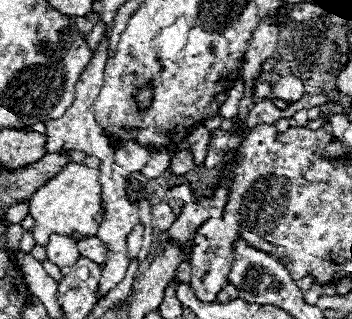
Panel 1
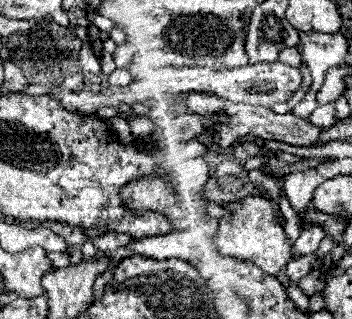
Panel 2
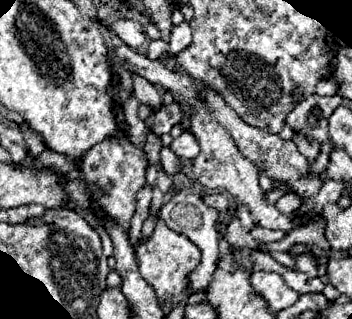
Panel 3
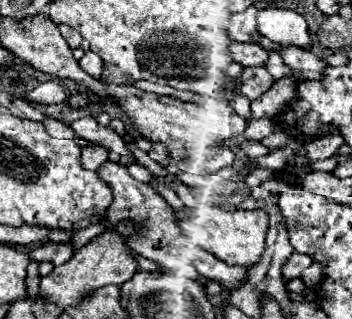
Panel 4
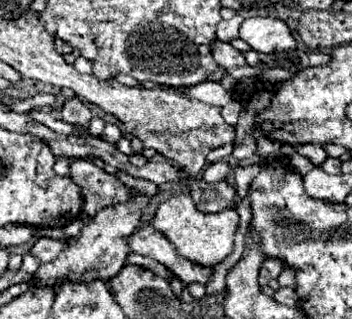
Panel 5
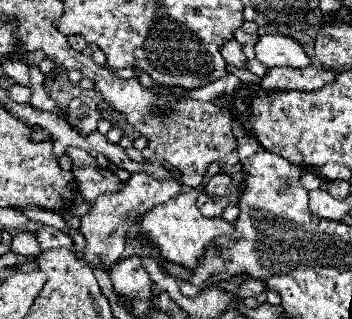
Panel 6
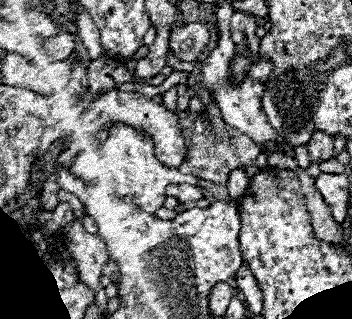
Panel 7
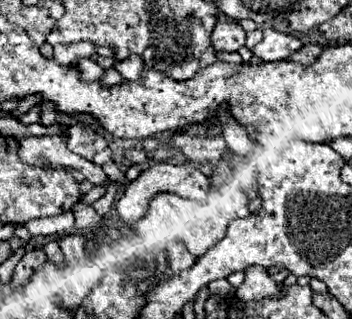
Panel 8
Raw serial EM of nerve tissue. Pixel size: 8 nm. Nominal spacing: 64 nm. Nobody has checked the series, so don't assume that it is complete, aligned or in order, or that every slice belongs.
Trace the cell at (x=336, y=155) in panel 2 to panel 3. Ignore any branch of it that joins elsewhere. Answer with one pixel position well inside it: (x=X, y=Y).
(x=307, y=264)

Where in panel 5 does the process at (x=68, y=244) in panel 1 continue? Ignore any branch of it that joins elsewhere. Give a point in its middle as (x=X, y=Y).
(x=272, y=268)

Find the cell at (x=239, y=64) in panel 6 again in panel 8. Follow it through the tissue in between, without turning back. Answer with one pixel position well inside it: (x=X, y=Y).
(x=228, y=37)

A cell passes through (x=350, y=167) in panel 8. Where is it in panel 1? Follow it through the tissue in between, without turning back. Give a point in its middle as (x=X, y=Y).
(x=75, y=298)

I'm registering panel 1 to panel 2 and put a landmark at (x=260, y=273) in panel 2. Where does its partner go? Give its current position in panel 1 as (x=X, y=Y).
(x=39, y=189)

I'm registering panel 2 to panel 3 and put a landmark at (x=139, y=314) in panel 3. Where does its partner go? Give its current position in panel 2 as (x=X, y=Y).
(x=251, y=289)

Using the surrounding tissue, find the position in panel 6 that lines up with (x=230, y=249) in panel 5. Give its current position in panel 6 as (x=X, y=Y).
(x=224, y=258)

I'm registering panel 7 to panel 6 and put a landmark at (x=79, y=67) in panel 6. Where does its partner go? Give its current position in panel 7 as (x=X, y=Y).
(x=240, y=19)

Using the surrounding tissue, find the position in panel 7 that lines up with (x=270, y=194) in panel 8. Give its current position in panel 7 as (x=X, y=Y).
(x=177, y=223)

